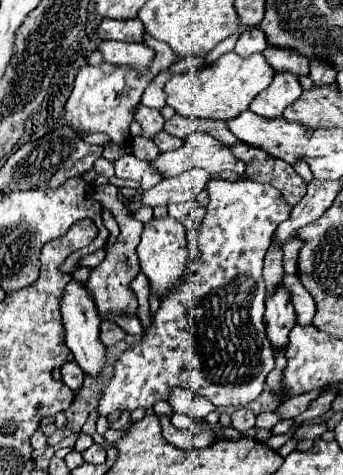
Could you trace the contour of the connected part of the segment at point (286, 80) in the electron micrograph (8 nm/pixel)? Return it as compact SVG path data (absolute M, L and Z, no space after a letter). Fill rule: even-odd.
M275 74L269 88L265 88L265 92L253 100L249 110L263 118L281 118L283 110L293 104L301 92L303 88L299 80L293 78L293 74Z

